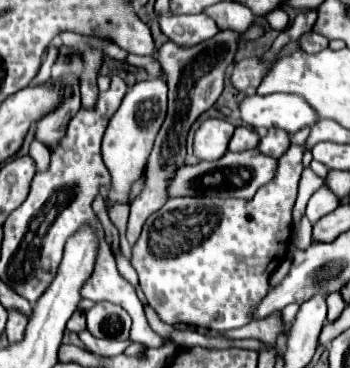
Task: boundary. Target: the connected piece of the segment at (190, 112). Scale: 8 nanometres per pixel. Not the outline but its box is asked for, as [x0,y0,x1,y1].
[126,26,262,244]

